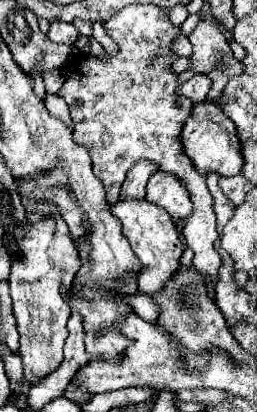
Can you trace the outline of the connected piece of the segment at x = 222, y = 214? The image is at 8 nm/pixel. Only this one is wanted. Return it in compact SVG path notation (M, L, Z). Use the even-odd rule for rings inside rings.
M211 173L211 175L207 177L207 185L209 185L209 191L211 191L213 199L215 199L213 209L215 209L215 213L217 213L217 229L219 229L219 233L221 233L223 227L225 227L225 223L227 223L227 221L231 219L231 215L233 215L233 207L229 205L227 197L221 193L221 189L219 189L219 185L217 185L217 179L219 179L219 175Z

